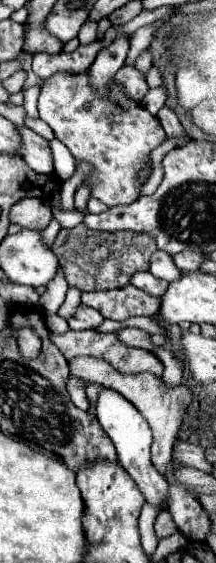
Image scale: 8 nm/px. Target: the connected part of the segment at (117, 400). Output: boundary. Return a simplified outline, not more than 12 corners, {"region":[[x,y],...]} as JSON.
{"region":[[114,389],[96,419],[146,501],[164,507],[168,483],[150,461],[152,431]]}

